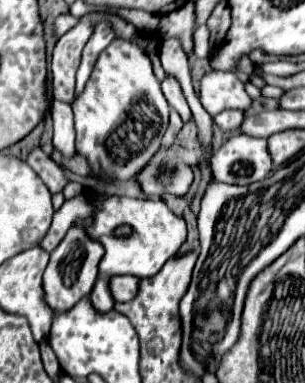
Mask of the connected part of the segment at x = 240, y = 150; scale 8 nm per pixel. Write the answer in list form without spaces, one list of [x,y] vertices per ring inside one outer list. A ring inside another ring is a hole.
[[[247,134],[233,136],[213,152],[211,170],[219,182],[241,186],[267,178],[273,170],[267,140]]]

